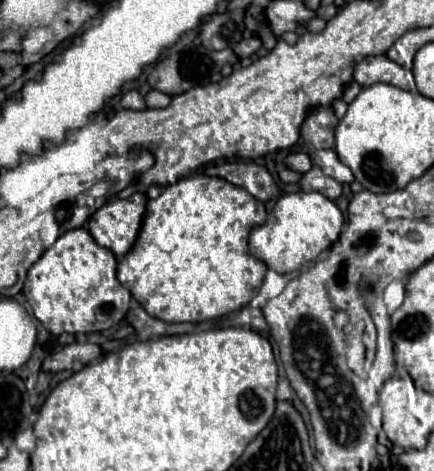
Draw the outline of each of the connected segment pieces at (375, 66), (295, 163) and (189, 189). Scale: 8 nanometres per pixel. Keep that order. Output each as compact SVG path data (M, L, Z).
M388 56L364 58L354 68L354 80L362 88L384 82L384 84L392 84L392 86L402 88L402 90L410 90L408 80L406 80L406 70L402 66L398 66L398 64L394 64L392 60L388 60Z
M290 152L288 156L286 156L286 160L284 160L284 164L290 168L290 170L294 170L294 172L308 172L310 168L312 168L312 162L310 162L310 158L304 154L304 152Z
M195 173L192 176L188 176L188 178L181 178L176 184L170 184L168 188L164 188L164 192L156 200L148 202L146 216L144 216L138 240L132 246L132 250L118 264L118 280L122 282L122 286L126 286L130 290L130 294L144 306L144 310L150 316L154 316L158 320L164 320L164 322L206 322L206 320L216 320L216 318L222 318L226 314L238 312L242 306L246 306L258 294L258 290L260 290L260 286L264 282L266 270L268 270L262 260L256 260L254 256L248 254L250 230L254 226L264 224L264 222L266 222L266 208L264 208L264 204L260 200L256 200L254 196L250 196L246 190L242 190L242 188L222 180L222 178L212 178L212 176L207 176L204 173Z

